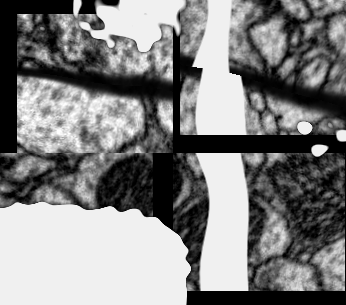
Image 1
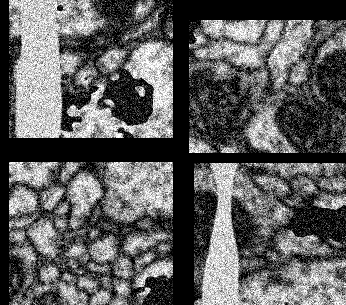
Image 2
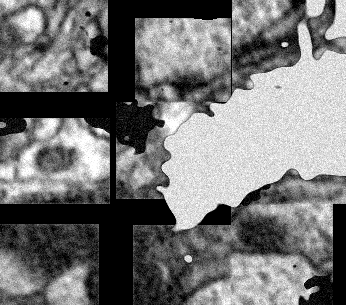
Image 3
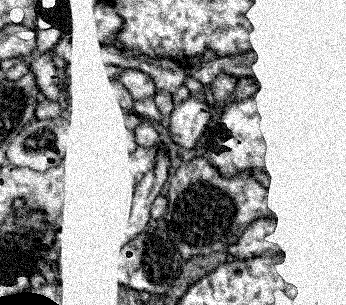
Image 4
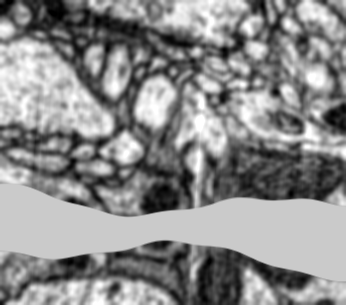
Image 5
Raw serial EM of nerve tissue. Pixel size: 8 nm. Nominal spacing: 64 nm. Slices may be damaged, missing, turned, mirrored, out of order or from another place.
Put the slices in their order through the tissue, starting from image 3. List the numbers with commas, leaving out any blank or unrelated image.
3, 5, 1, 2, 4

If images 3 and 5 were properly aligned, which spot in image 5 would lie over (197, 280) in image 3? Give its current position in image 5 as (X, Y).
(164, 277)

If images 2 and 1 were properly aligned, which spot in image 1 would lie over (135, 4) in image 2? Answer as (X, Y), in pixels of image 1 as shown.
(77, 54)

